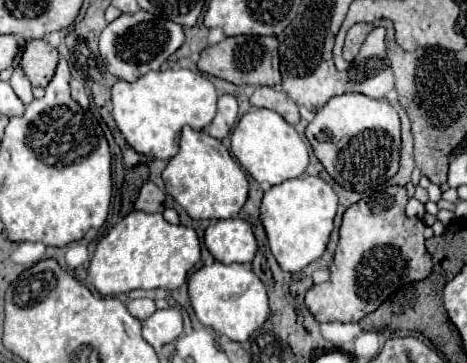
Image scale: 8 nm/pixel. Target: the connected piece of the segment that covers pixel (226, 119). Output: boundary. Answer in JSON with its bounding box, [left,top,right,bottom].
[206,93,238,139]

